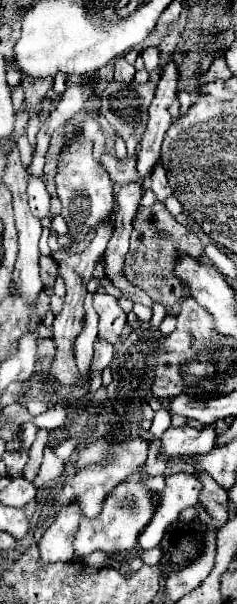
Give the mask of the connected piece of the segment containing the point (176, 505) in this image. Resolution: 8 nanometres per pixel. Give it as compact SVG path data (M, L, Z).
M178 473L166 477L166 487L160 493L160 499L156 503L156 511L150 519L150 523L144 527L144 531L138 537L138 545L148 551L158 547L162 541L166 529L180 517L180 513L186 507L194 507L198 503L202 483L194 475Z

